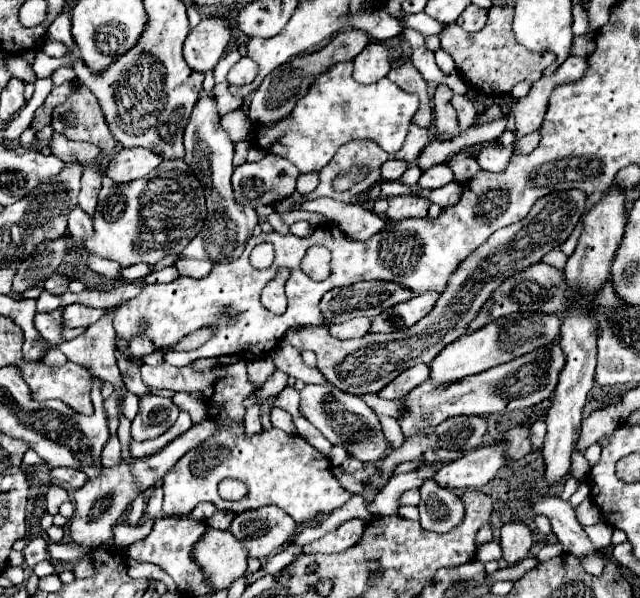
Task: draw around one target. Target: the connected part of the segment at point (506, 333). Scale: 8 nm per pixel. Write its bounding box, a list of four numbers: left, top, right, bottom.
[431,313,561,385]

